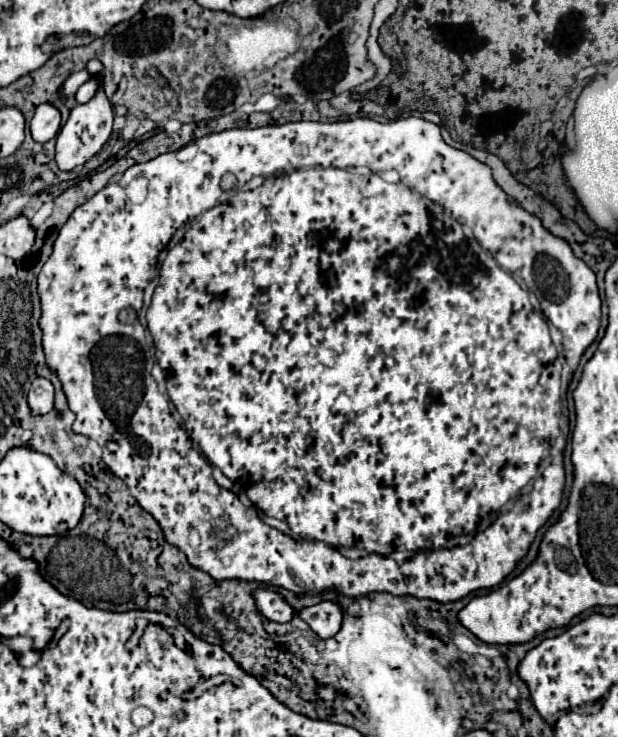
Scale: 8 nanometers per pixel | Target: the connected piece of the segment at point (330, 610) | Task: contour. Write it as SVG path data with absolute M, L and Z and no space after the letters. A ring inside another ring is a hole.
M320 602L318 610L324 610L324 612L302 612L302 616L322 640L328 640L336 636L340 630L342 610L336 602Z

